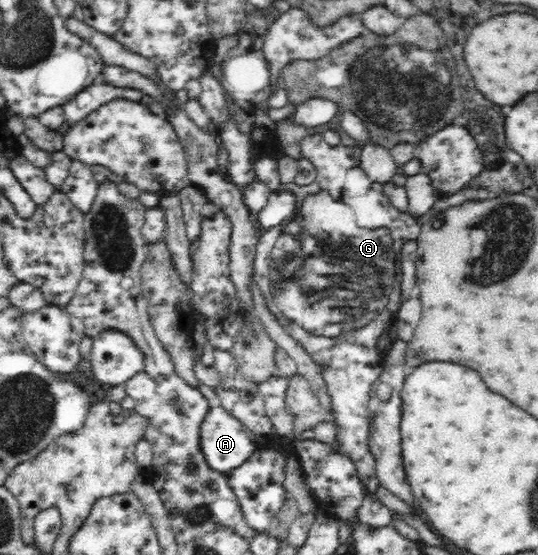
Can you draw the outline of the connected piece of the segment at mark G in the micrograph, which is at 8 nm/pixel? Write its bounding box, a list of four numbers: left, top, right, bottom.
[253,112,430,493]

